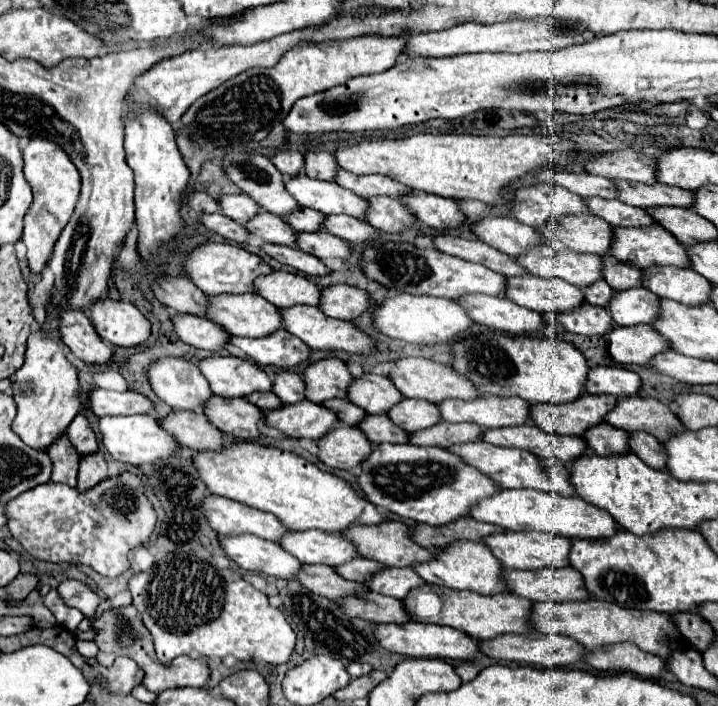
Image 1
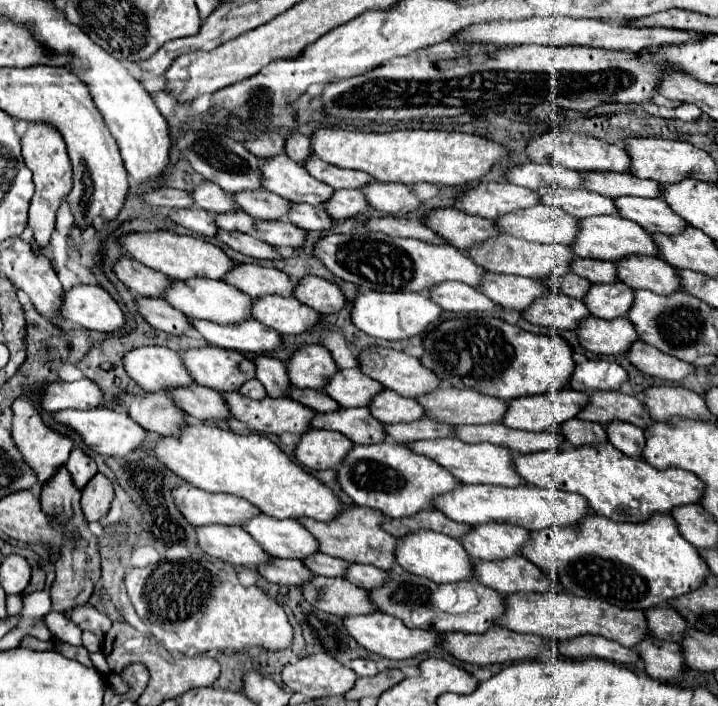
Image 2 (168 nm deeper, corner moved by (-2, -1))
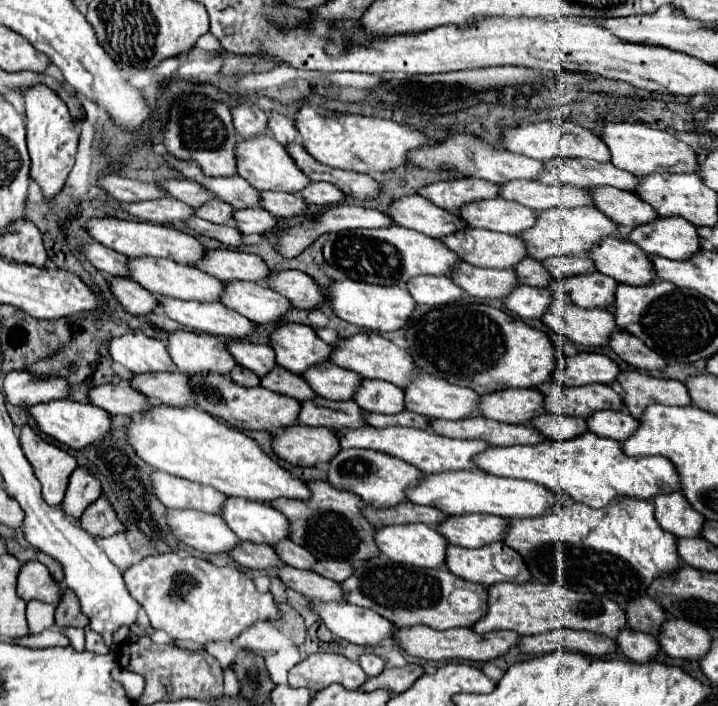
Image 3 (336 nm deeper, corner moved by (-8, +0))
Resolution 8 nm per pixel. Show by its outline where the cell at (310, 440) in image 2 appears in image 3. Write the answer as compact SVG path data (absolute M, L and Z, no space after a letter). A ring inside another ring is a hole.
M294 425L274 437L272 447L278 457L292 465L314 467L316 463L326 463L340 451L338 437L328 427L306 427Z

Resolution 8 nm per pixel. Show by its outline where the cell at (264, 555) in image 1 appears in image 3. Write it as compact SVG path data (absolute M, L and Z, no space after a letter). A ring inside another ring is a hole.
M172 509L168 511L168 521L180 541L202 553L232 553L242 543L220 515Z

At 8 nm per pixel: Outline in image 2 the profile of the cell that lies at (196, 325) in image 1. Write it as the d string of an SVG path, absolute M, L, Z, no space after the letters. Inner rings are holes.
M136 298L136 310L150 326L168 334L180 336L188 328L192 328L190 320L182 312L172 308L164 298Z

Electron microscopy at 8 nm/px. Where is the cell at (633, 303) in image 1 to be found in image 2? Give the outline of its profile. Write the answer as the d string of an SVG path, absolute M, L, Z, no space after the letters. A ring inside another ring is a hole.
M610 282L610 284L592 284L592 290L588 290L582 302L588 306L592 316L612 320L626 316L634 298L630 286L626 286L624 282Z

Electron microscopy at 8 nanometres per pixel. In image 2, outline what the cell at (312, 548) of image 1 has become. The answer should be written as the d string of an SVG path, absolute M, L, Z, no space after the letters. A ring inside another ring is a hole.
M258 514L242 524L242 530L256 538L262 550L278 558L306 558L318 552L316 538L294 518L276 520L266 514Z

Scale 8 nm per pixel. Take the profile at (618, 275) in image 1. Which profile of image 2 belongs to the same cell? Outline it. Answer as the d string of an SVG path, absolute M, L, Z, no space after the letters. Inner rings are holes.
M578 258L576 262L572 262L572 272L588 278L588 282L592 284L602 284L602 282L616 282L616 266L614 262L606 262L606 260L592 260L592 258Z

